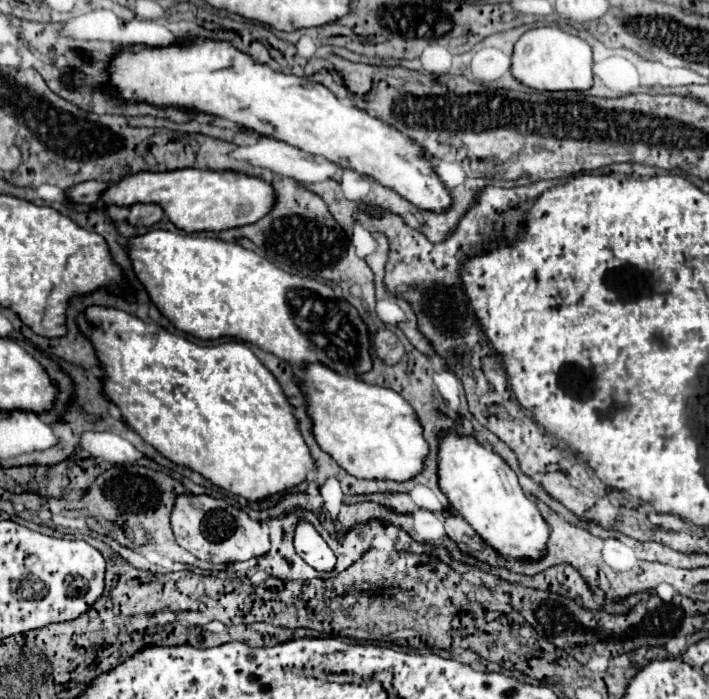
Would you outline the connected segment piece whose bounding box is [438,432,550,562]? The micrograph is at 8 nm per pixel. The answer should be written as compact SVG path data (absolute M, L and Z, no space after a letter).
M454 432L442 434L438 452L440 488L452 508L478 532L484 544L492 546L502 558L536 562L544 558L550 526L538 506L522 492L516 474L494 450L486 450L474 436Z

